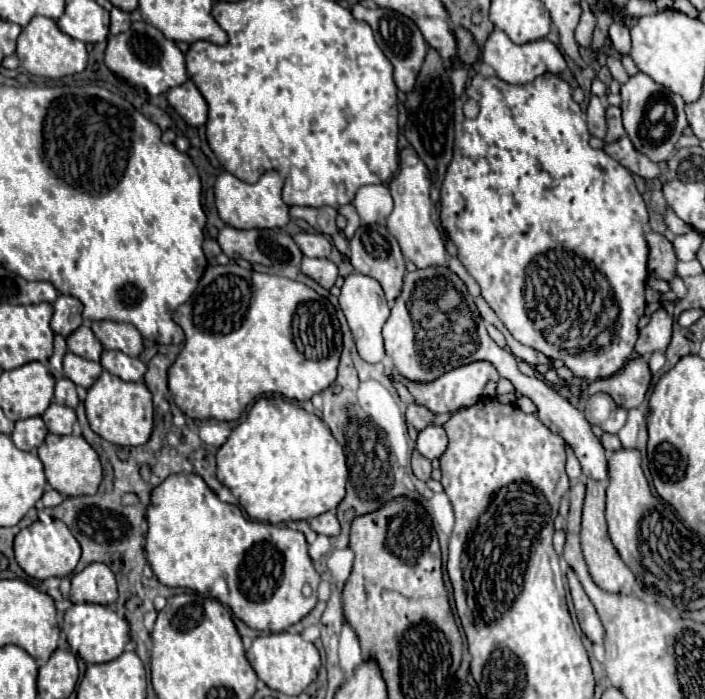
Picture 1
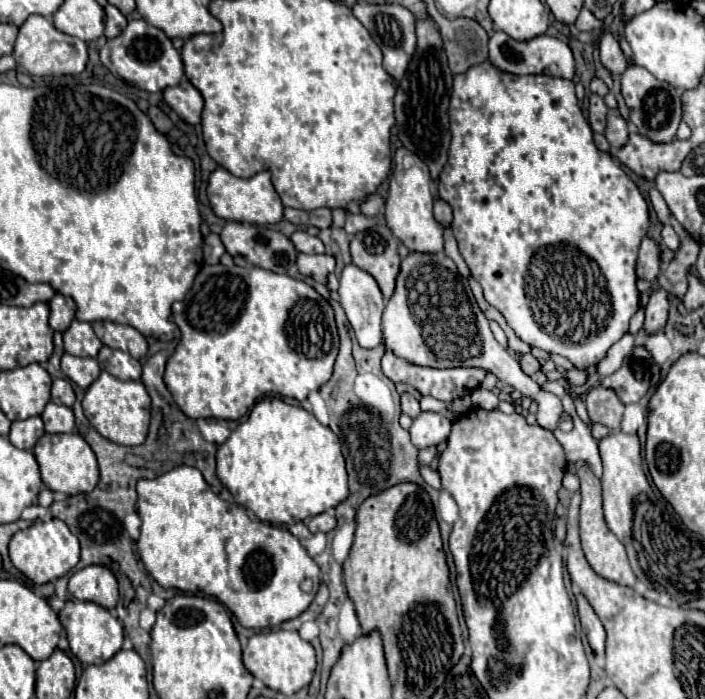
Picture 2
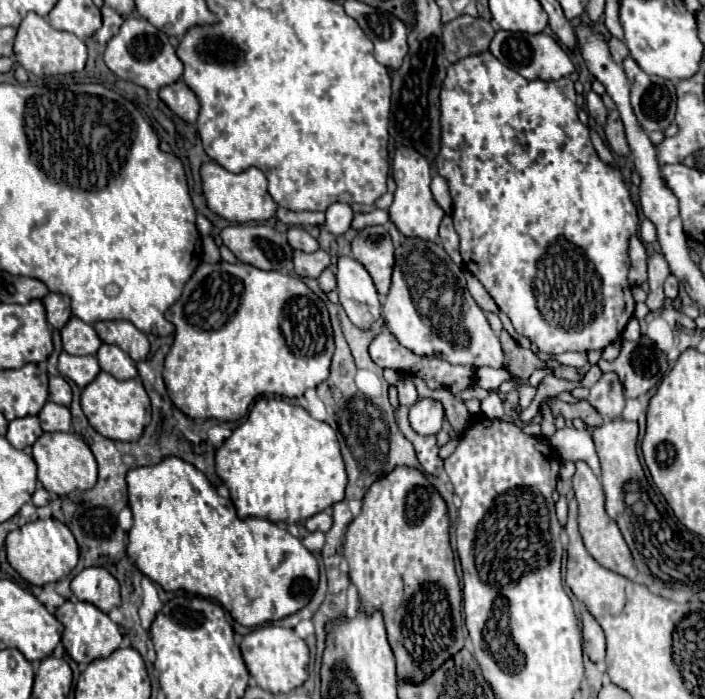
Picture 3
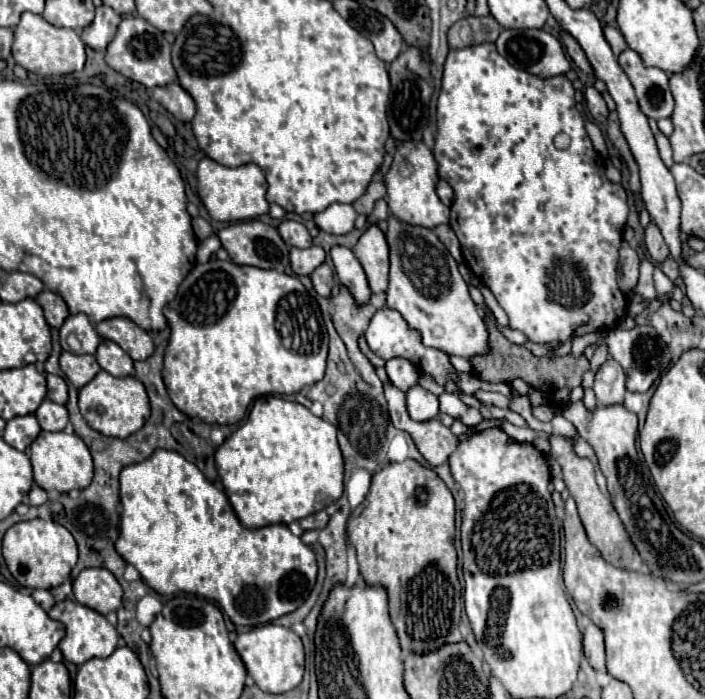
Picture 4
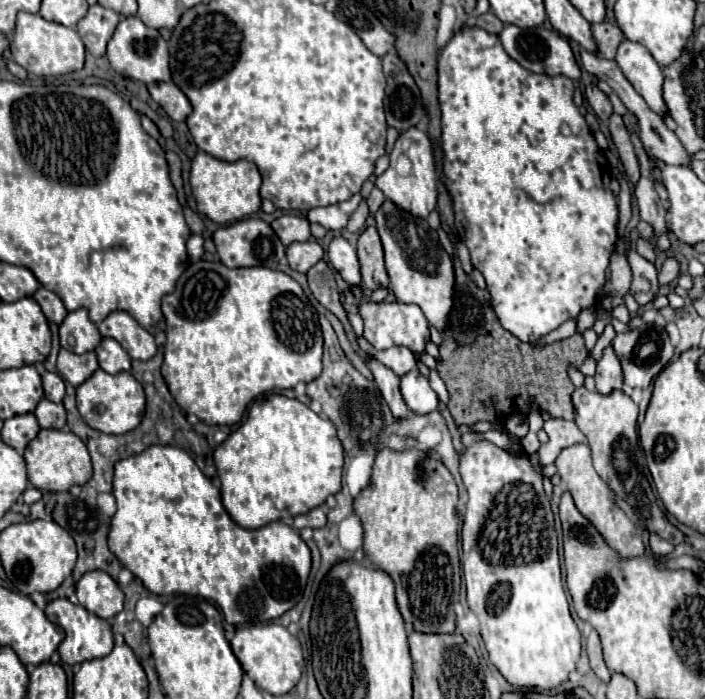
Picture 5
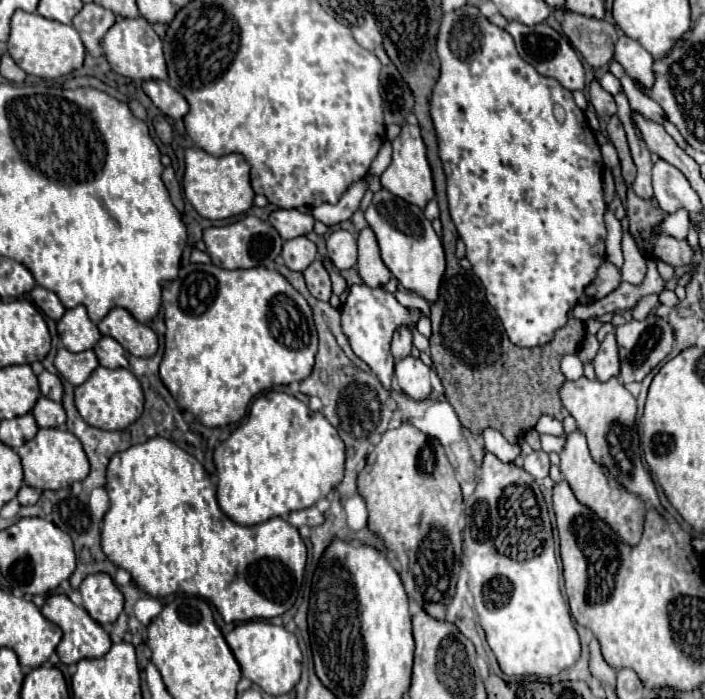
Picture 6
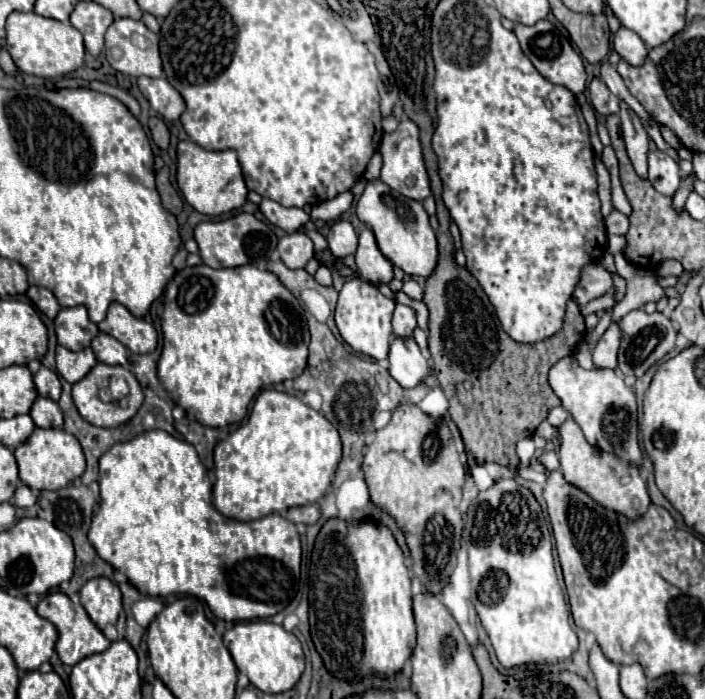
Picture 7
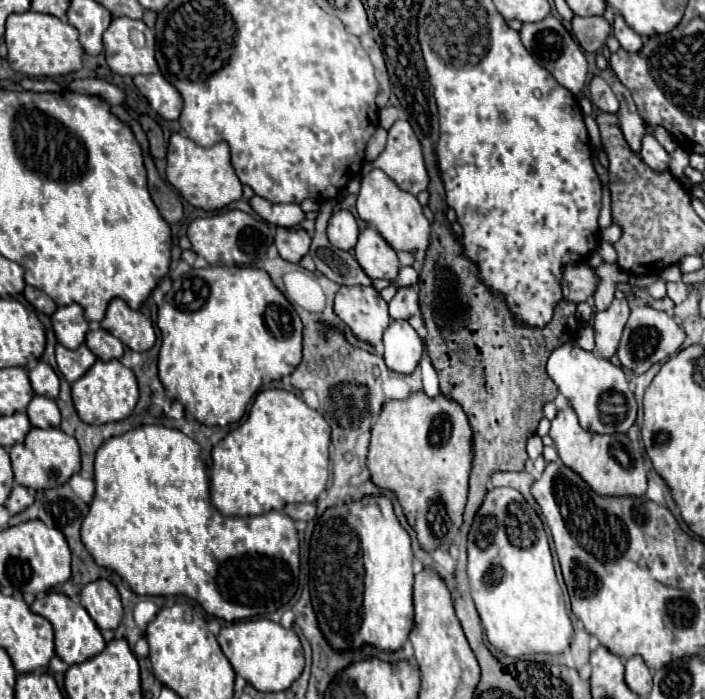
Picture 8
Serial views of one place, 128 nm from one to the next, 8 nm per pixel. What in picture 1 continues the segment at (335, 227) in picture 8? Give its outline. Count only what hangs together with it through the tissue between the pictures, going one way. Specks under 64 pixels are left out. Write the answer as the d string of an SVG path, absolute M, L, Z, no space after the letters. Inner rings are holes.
M350 274L344 278L344 286L342 286L342 294L340 294L340 308L348 320L348 326L354 334L354 342L356 342L356 348L358 348L358 354L362 360L370 362L370 364L376 364L376 362L382 362L384 360L384 346L382 346L382 326L384 322L388 320L390 316L390 308L386 304L386 298L384 298L384 292L382 292L382 286L370 278L370 276L364 276L364 274Z

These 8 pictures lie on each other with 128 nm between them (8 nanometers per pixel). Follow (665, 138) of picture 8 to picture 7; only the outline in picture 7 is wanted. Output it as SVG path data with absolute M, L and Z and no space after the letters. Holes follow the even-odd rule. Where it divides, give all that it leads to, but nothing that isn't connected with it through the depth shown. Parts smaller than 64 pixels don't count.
M606 60L602 62L602 74L600 74L600 80L608 86L608 90L612 92L612 94L616 94L620 100L624 100L640 118L644 118L646 120L646 110L644 110L644 106L628 92L628 88L626 88L626 84L624 84L624 80L622 80L622 76L616 72L616 68L614 66L610 66Z

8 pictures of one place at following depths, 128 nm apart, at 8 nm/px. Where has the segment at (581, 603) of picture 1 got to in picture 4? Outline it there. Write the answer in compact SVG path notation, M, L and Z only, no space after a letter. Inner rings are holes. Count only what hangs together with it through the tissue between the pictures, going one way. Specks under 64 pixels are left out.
M590 624L584 630L584 656L588 658L590 666L594 670L604 672L606 670L606 658L604 658L604 634L598 626Z

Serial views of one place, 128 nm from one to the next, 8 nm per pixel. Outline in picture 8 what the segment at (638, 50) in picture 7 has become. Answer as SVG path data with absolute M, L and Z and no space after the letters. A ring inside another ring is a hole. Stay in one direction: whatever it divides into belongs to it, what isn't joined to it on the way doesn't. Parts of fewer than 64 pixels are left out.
M616 14L612 28L614 28L614 30L612 30L614 36L618 38L620 46L622 46L626 52L638 52L638 50L642 48L642 38L640 38L634 30L630 30L630 28L626 26L626 22L624 22L624 18L622 18L620 14Z

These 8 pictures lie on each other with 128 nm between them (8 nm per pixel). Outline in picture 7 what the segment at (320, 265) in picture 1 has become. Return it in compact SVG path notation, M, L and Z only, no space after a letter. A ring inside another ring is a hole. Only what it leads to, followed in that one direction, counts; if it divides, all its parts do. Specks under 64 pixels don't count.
M294 232L280 238L278 252L288 268L304 268L306 262L314 258L314 244L304 232Z

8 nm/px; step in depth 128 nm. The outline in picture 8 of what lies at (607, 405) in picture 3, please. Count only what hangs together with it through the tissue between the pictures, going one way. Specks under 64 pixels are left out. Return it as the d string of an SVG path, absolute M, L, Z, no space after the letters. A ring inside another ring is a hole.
M614 298L614 302L608 306L608 310L598 312L594 316L594 332L596 332L596 352L604 356L606 360L612 360L616 356L616 348L620 344L620 336L624 330L624 324L628 320L630 308L626 300Z

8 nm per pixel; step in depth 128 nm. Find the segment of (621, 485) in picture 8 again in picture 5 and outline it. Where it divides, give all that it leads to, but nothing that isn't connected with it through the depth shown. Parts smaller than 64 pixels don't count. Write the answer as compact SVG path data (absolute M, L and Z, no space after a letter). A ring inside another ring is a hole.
M574 444L564 448L558 458L556 458L556 468L558 474L564 482L564 486L568 488L568 492L574 498L576 508L582 512L582 516L586 516L594 528L604 536L606 544L616 550L616 554L620 558L636 558L636 556L644 556L646 548L642 544L642 538L636 530L636 526L626 518L626 514L614 504L612 500L612 490L608 488L608 484L598 476L598 472L592 466L592 456L590 456L590 448L586 444Z

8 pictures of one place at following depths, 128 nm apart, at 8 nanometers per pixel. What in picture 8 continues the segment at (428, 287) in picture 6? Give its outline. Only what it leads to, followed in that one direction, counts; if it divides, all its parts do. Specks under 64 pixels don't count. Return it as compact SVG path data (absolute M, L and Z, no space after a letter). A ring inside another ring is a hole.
M374 168L374 170L370 170L368 174L362 176L362 188L360 188L360 194L358 194L356 210L358 210L358 216L366 224L376 228L380 232L380 236L396 252L404 250L404 252L414 252L416 256L420 256L420 254L424 254L428 250L430 222L426 220L418 198L412 196L410 192L400 190L382 170Z

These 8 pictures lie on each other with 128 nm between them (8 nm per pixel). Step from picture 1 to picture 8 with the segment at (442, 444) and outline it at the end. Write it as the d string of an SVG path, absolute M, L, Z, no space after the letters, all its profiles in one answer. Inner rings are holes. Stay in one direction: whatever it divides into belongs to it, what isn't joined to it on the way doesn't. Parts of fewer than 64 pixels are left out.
M392 320L384 332L384 360L392 372L412 374L422 360L422 340L406 320Z

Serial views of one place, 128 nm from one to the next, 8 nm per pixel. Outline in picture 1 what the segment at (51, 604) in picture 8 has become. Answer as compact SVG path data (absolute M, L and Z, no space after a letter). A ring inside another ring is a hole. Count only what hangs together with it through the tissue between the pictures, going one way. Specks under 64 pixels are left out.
M102 604L70 606L64 614L62 628L66 632L70 650L88 664L100 664L100 662L110 662L110 660L118 658L130 640L128 620L124 620L124 616L118 616L114 610L110 610L108 606L102 606Z

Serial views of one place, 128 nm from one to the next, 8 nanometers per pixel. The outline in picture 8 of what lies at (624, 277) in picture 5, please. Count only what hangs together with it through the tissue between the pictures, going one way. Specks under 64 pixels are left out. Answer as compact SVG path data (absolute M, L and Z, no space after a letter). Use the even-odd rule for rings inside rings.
M574 262L564 268L564 280L562 280L562 294L568 302L586 302L598 288L600 278L596 276L594 268L588 266L588 262Z

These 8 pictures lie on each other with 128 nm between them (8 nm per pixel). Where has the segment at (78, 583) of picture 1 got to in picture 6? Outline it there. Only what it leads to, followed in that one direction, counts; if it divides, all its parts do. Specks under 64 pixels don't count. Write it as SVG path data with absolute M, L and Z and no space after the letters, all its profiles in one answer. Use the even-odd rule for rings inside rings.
M108 574L86 576L78 590L82 594L82 606L98 624L116 622L124 606L124 596Z

